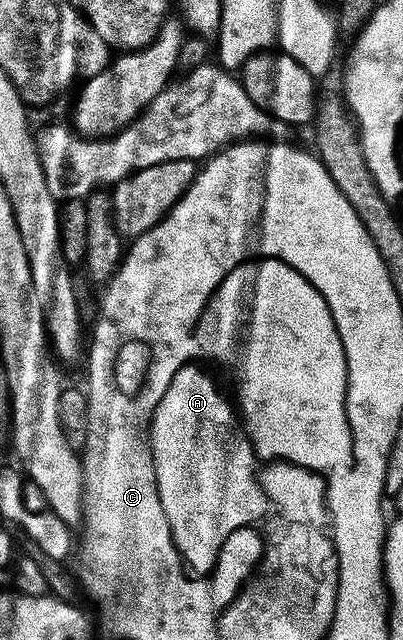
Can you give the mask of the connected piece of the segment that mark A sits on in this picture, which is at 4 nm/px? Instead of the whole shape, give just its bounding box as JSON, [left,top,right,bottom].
[150,364,271,576]

